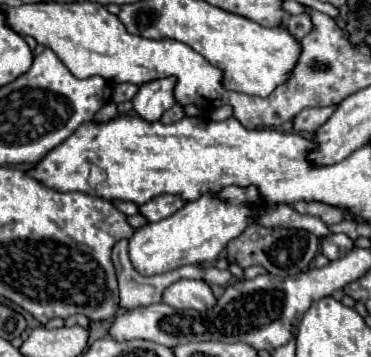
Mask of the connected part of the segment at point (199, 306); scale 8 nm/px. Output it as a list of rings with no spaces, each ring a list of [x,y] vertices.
[[[178,280],[164,292],[164,304],[180,310],[210,310],[216,306],[216,296],[204,280]]]

